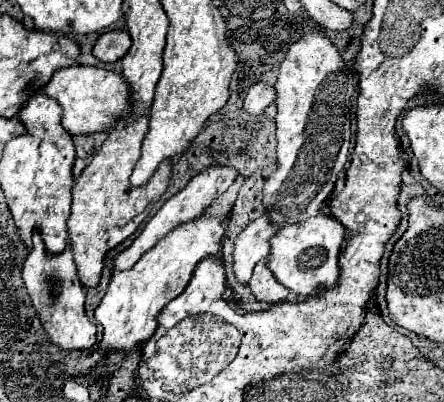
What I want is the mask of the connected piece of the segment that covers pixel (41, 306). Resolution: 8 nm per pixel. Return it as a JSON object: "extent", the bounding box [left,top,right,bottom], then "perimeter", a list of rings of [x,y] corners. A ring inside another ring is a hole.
{"extent":[22,233,96,351],"perimeter":[[[34,233],[32,243],[34,243],[34,249],[24,261],[22,277],[24,277],[24,285],[28,289],[28,295],[32,299],[32,307],[36,309],[40,323],[44,325],[44,333],[46,333],[48,341],[52,345],[58,345],[64,351],[90,349],[96,343],[96,327],[88,321],[88,317],[84,313],[86,289],[78,281],[76,265],[74,265],[74,259],[72,259],[72,247],[68,245],[68,249],[60,255],[48,255],[44,251],[44,243],[40,239],[40,233]],[[50,281],[60,283],[58,295],[50,293]]]}

